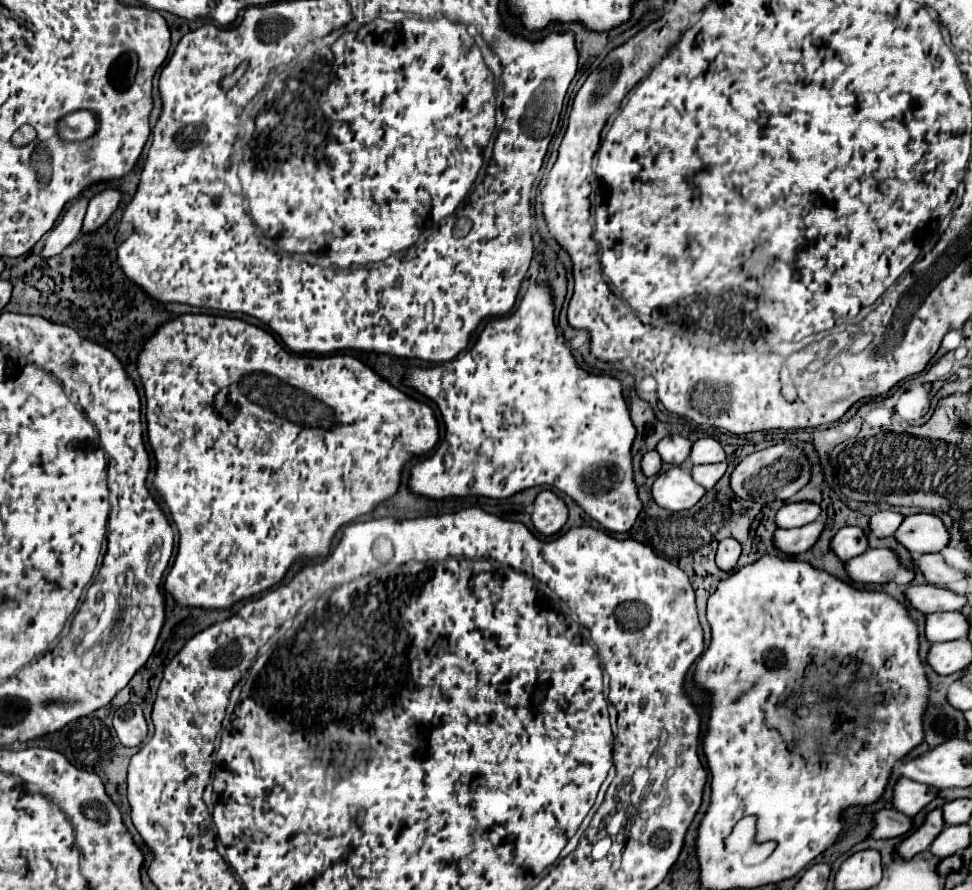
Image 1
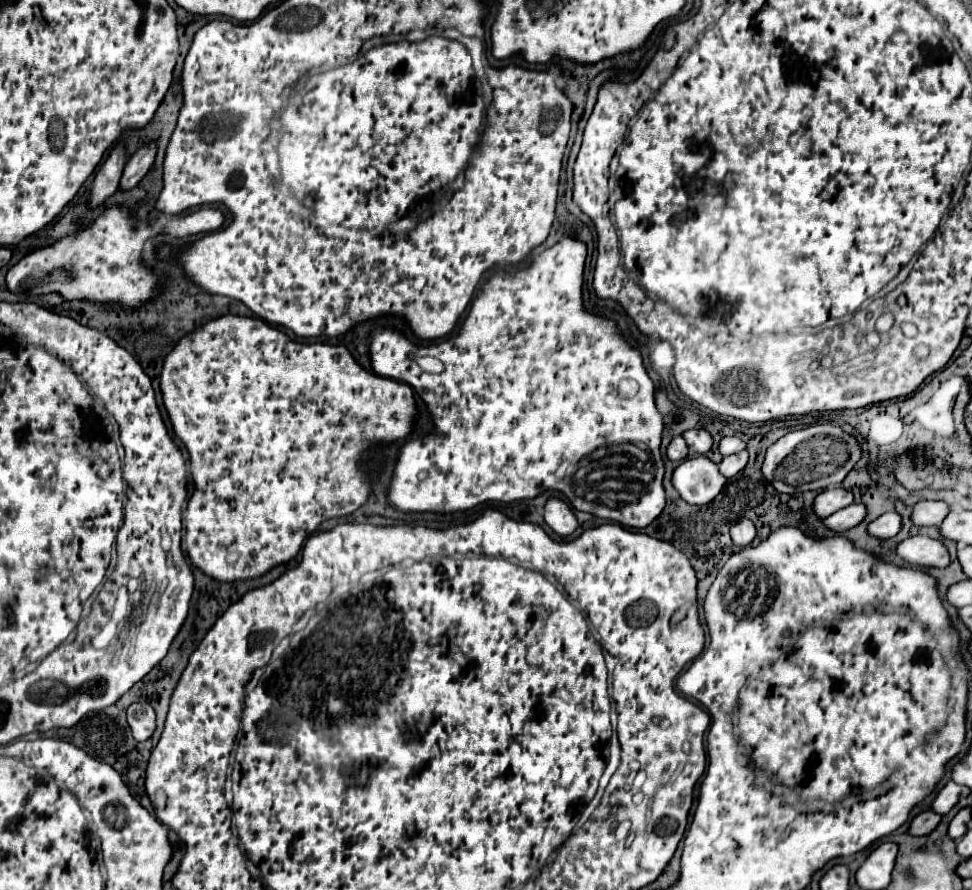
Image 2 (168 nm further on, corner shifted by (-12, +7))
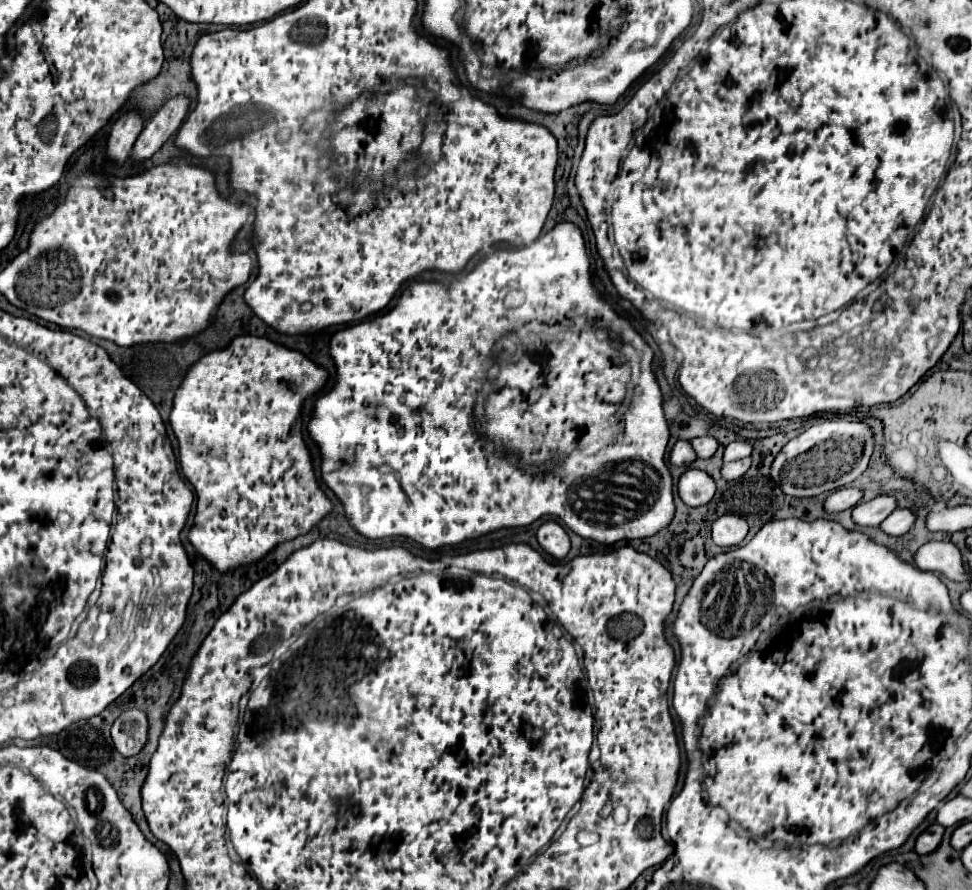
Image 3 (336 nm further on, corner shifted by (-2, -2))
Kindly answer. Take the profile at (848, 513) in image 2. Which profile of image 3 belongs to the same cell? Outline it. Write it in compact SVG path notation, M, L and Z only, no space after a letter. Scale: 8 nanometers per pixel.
M879 495L853 507L853 521L861 527L879 527L897 509L895 495Z

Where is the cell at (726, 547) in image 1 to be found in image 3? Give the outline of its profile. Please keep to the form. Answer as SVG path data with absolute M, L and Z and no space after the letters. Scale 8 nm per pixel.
M721 515L713 521L713 543L719 547L735 547L747 535L747 521L739 515Z

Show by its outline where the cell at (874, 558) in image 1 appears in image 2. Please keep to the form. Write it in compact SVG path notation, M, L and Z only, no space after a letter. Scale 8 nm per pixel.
M911 536L899 542L895 552L903 562L921 568L945 568L951 562L947 548L927 536Z

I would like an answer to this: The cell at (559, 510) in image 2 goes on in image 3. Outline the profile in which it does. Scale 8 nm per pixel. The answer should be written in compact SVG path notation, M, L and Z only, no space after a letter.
M547 521L539 527L537 531L537 541L541 545L541 549L551 555L553 559L563 559L569 553L569 535L565 533L565 529L555 523L555 521Z

